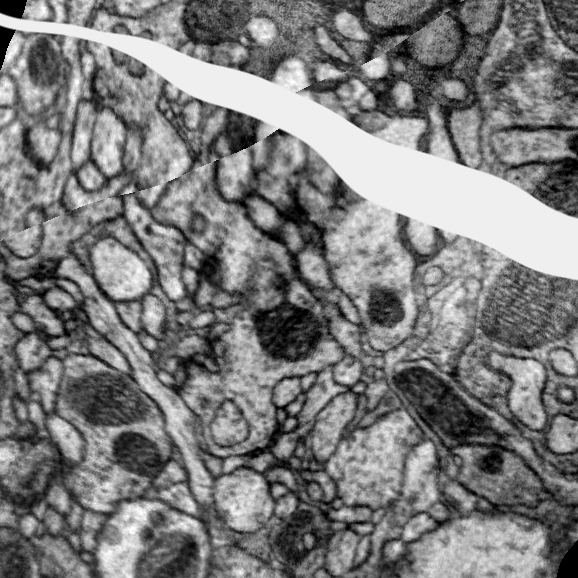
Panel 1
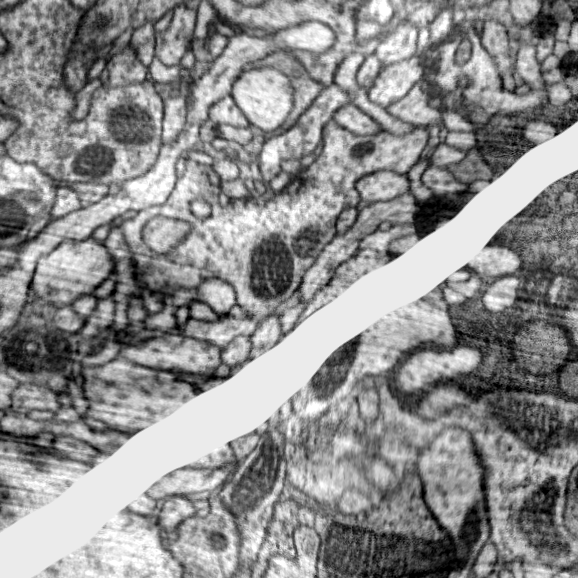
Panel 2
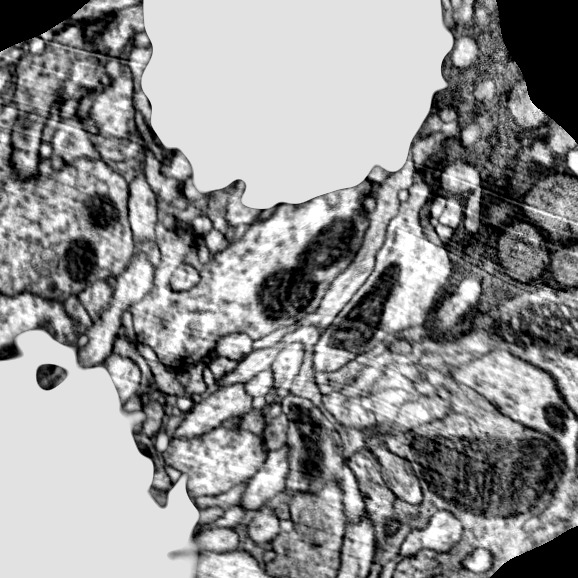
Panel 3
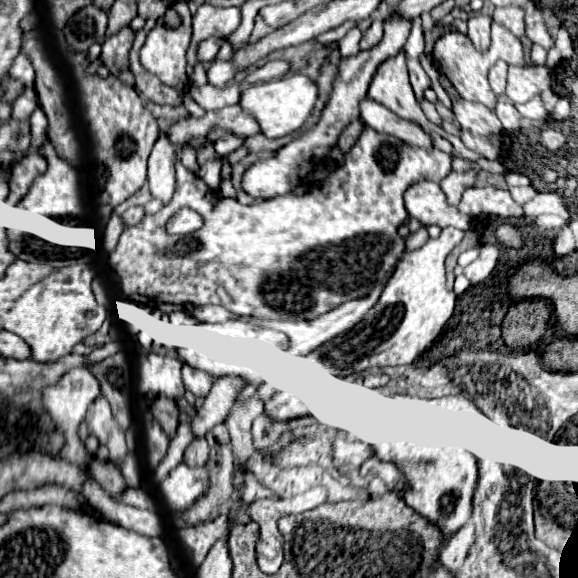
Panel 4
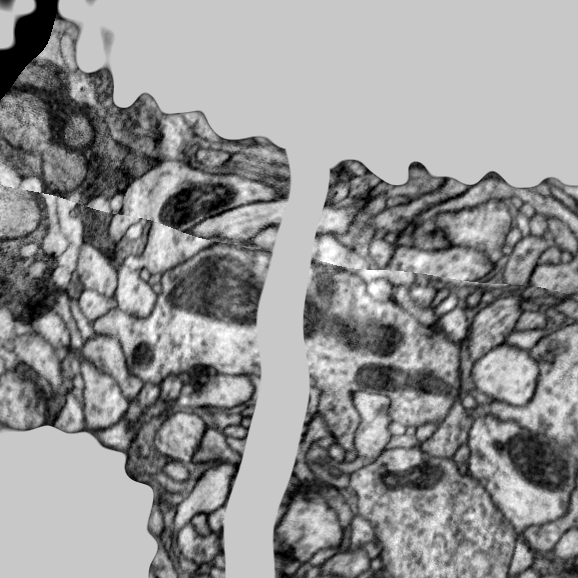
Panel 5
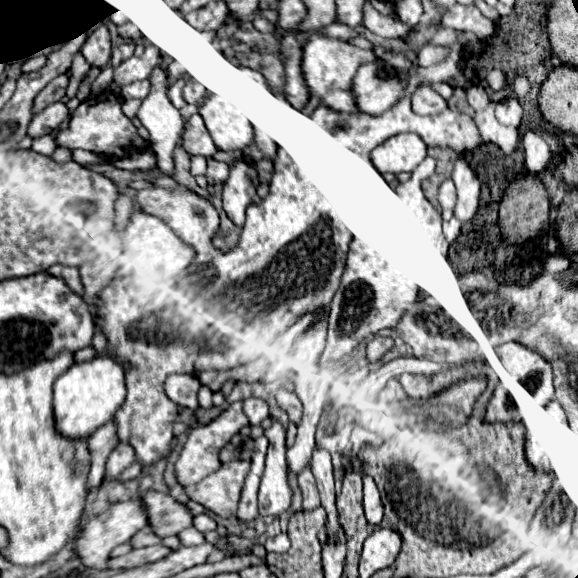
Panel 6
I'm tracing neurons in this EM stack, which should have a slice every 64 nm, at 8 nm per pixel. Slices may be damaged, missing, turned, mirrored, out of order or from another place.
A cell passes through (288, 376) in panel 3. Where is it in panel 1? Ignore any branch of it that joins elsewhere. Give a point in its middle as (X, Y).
(347, 332)

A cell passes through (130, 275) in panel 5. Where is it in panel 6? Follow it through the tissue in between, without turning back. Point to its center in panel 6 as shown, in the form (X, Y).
(397, 155)

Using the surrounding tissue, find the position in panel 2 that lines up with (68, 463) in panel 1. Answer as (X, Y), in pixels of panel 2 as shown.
(52, 121)

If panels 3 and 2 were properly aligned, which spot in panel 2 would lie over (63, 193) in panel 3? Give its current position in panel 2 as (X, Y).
(104, 102)

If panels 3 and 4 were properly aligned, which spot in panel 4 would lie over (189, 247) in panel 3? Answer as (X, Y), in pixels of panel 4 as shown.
(201, 198)

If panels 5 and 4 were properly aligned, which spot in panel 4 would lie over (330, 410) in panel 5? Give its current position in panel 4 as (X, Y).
(212, 192)

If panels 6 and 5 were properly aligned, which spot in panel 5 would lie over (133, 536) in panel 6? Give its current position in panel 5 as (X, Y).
(550, 260)

